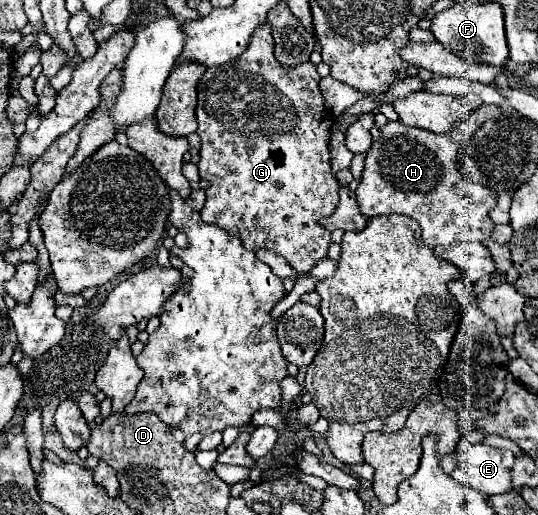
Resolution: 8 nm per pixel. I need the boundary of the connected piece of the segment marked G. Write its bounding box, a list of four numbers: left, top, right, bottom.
[197,22,339,274]

